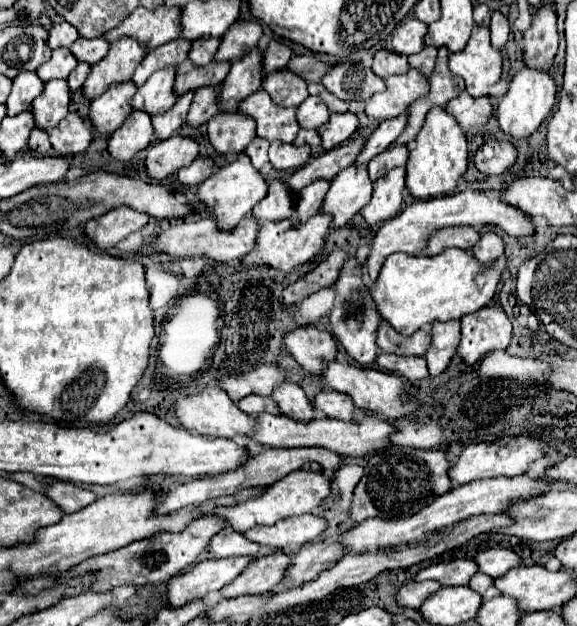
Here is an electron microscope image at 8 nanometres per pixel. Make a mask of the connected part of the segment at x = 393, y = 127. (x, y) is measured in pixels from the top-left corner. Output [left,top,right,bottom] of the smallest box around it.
[355,112,409,164]

